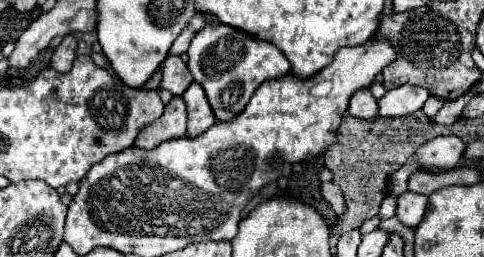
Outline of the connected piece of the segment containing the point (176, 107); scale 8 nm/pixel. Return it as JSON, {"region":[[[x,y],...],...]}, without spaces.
{"region":[[[172,96],[172,100],[164,108],[164,114],[138,134],[134,146],[154,148],[164,140],[182,138],[186,134],[186,120],[188,116],[186,116],[186,104],[182,96]]]}

